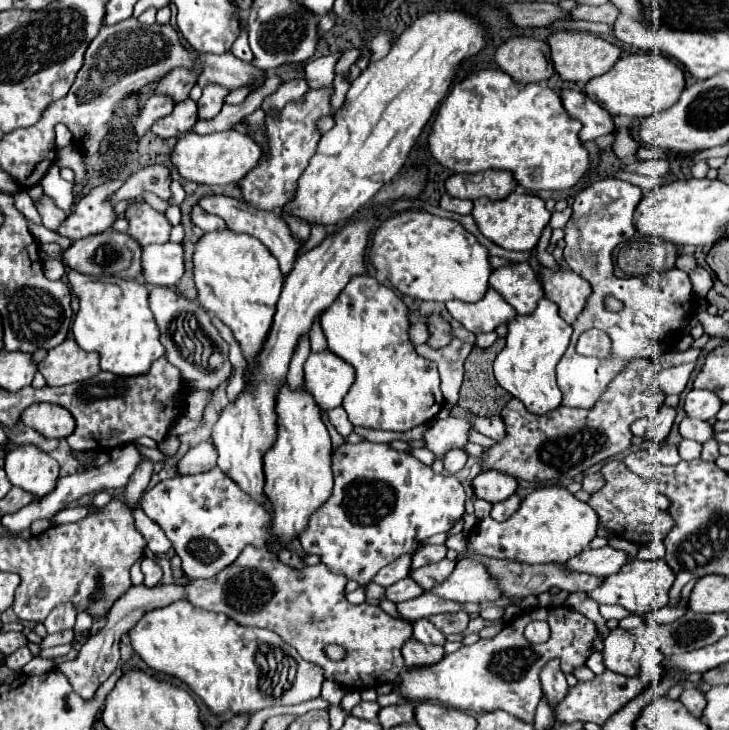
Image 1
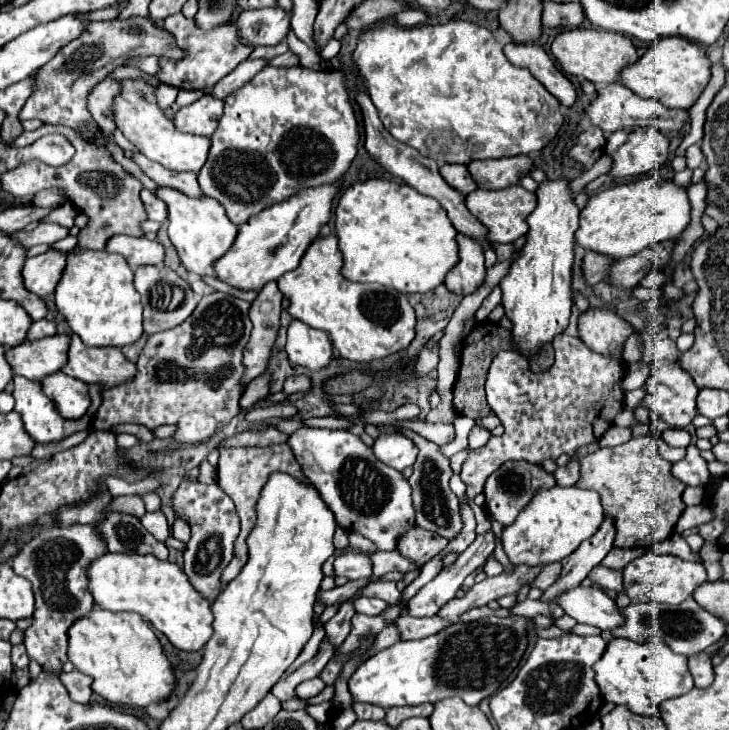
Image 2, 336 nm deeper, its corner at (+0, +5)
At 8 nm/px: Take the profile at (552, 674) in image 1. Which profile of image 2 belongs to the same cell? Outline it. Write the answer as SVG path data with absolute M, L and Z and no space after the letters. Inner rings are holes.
M606 518L604 524L598 528L598 532L590 538L590 540L584 540L578 550L570 556L566 556L562 560L562 574L560 578L542 594L542 600L550 604L550 600L558 594L558 592L564 592L564 590L570 590L574 586L578 586L588 574L590 570L602 562L602 558L612 550L612 544L614 544L614 520L612 518Z

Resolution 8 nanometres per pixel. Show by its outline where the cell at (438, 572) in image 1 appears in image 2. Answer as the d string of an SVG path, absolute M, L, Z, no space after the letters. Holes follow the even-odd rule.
M376 550L370 554L370 560L374 566L374 576L378 576L378 578L382 578L386 572L392 572L392 570L408 572L408 570L416 568L410 560L402 560L402 556L396 550L394 552L378 552Z

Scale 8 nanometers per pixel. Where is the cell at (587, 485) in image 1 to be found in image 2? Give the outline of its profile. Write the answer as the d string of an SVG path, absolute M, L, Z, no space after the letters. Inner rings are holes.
M570 460L566 466L558 466L558 470L554 472L554 478L560 486L574 486L578 482L580 476L580 464Z

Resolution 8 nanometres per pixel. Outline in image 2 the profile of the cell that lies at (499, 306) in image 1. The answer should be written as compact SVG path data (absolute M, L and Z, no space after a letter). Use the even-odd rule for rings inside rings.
M458 232L458 264L446 274L446 288L454 294L472 294L486 276L484 248L472 236Z

